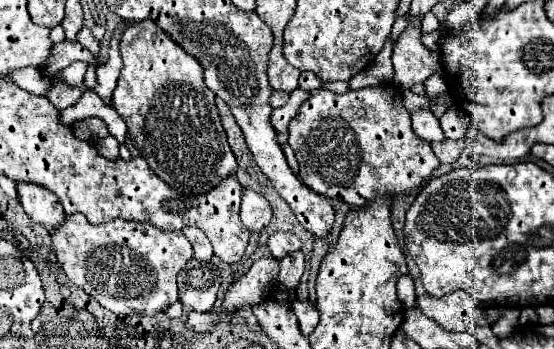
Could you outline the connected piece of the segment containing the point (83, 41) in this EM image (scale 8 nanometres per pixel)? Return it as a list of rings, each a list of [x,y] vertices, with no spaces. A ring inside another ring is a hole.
[[[82,29],[80,33],[78,33],[78,43],[82,45],[82,47],[86,47],[88,51],[92,51],[92,55],[98,55],[98,49],[100,49],[100,43],[92,37],[92,33],[90,33],[90,29]]]

